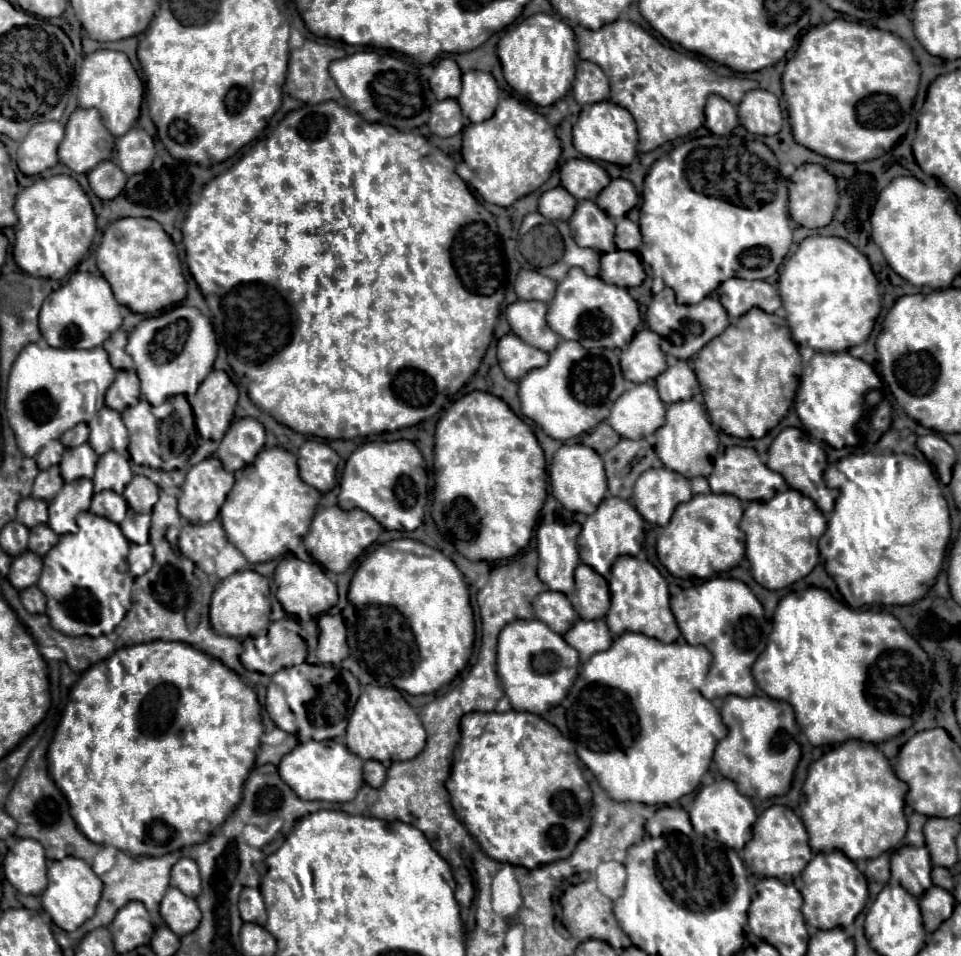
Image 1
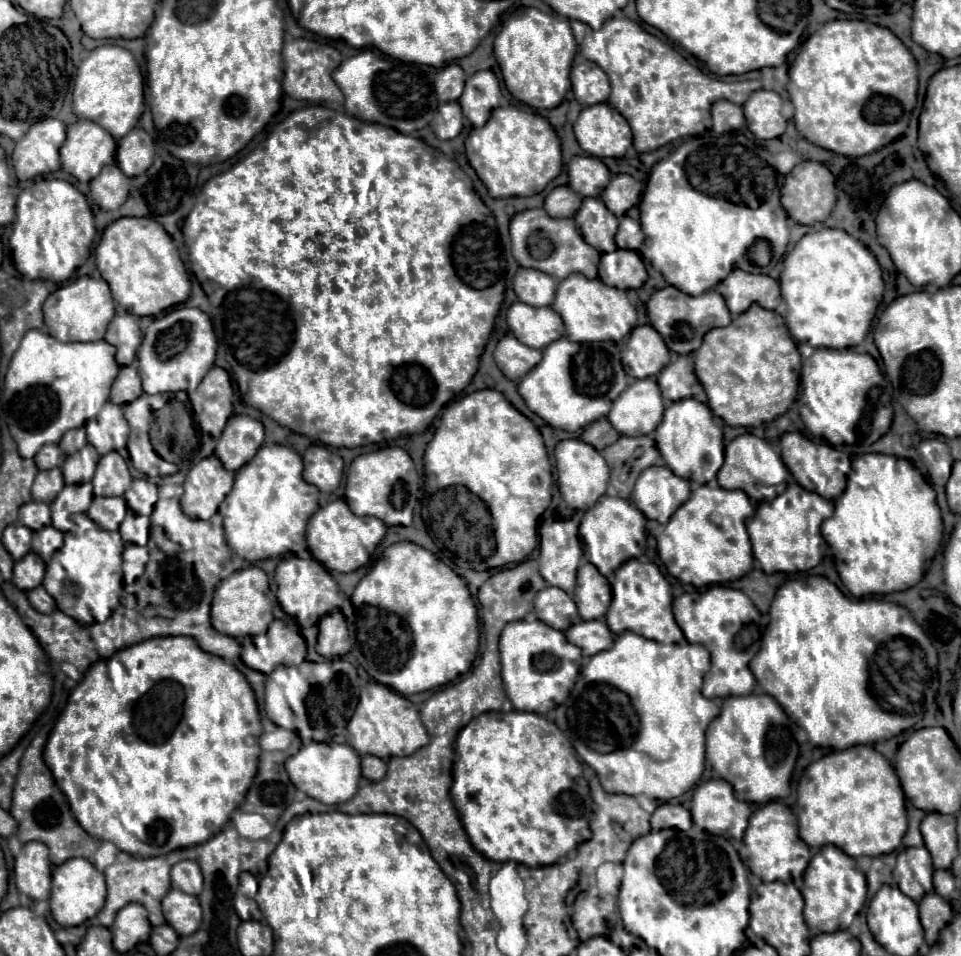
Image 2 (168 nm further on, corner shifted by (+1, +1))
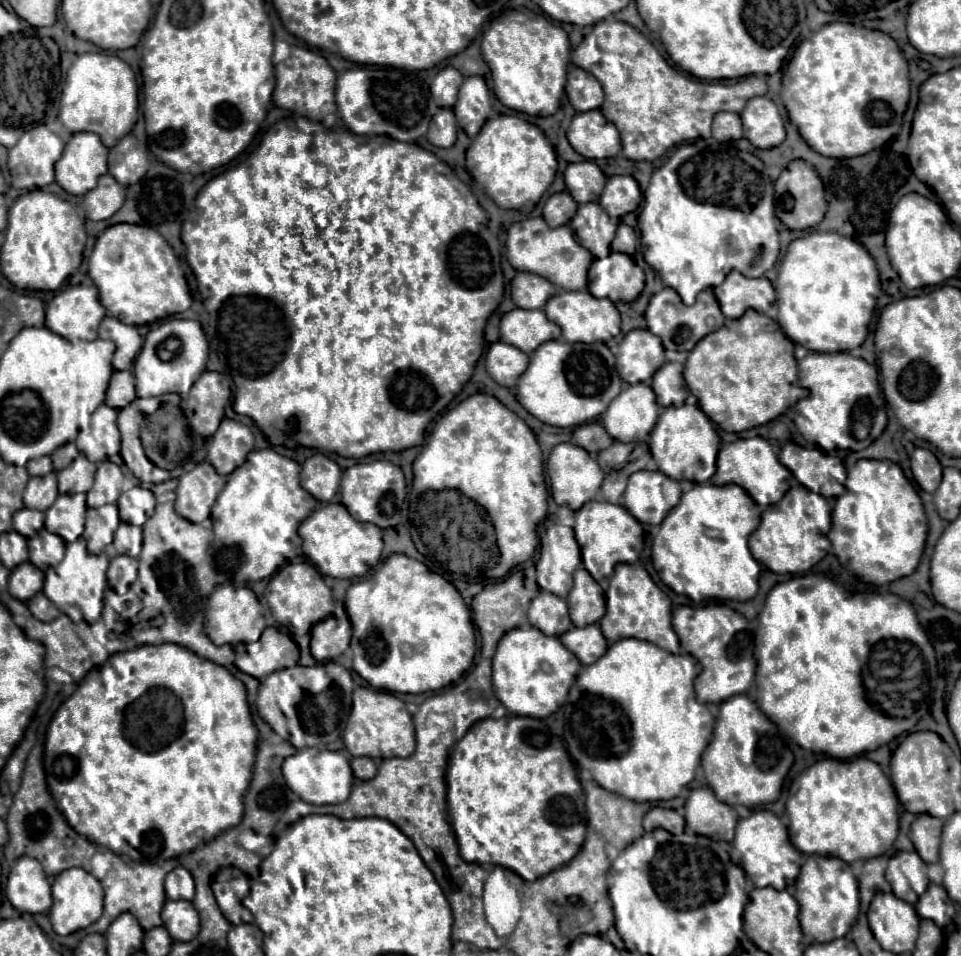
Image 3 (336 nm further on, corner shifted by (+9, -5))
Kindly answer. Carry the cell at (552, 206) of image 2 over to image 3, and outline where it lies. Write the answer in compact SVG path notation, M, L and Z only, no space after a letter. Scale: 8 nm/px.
M562 191L548 197L542 209L542 217L550 227L560 227L560 225L570 223L576 209L578 209L578 203L568 195L568 191Z

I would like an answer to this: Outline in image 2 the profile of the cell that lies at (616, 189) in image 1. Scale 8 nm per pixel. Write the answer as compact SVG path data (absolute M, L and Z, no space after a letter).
M614 175L608 189L602 193L602 201L616 215L622 217L634 205L638 205L642 195L642 183L632 175Z

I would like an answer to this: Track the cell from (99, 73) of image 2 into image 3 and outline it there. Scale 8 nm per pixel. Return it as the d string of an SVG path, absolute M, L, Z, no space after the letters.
M84 53L70 67L60 101L58 119L70 133L92 131L102 137L106 147L114 147L128 135L138 117L138 85L128 63L114 55Z

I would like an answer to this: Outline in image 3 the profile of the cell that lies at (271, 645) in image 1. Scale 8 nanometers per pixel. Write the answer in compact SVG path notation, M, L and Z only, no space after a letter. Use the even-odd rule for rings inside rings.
M266 627L257 642L236 644L234 651L235 666L256 679L298 663L296 643L276 627ZM252 651L256 653L252 655Z

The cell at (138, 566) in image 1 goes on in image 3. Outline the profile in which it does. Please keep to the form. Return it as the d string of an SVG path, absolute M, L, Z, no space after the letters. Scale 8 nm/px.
M116 555L110 559L110 567L106 571L108 583L116 593L126 593L132 581L138 573L138 559L132 559L128 555Z

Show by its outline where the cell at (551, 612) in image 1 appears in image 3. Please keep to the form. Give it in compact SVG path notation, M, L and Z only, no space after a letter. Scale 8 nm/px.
M542 591L538 597L530 601L528 621L540 631L544 631L544 635L554 635L554 637L574 627L568 617L566 601L546 591Z

